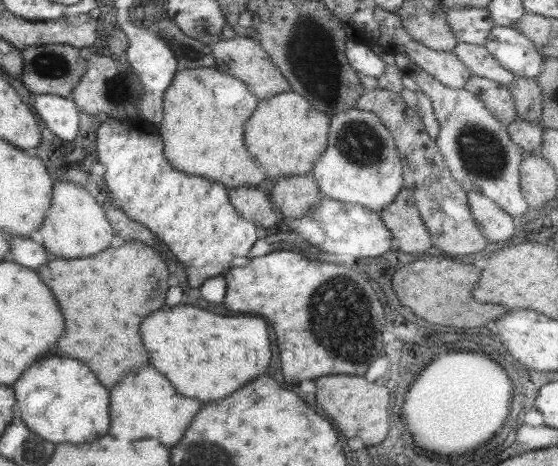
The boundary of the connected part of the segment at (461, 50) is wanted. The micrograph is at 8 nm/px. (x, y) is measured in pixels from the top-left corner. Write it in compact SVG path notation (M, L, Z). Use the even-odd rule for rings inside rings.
M457 43L454 55L468 68L471 75L481 76L493 82L508 85L515 79L512 72L501 68L484 46Z

